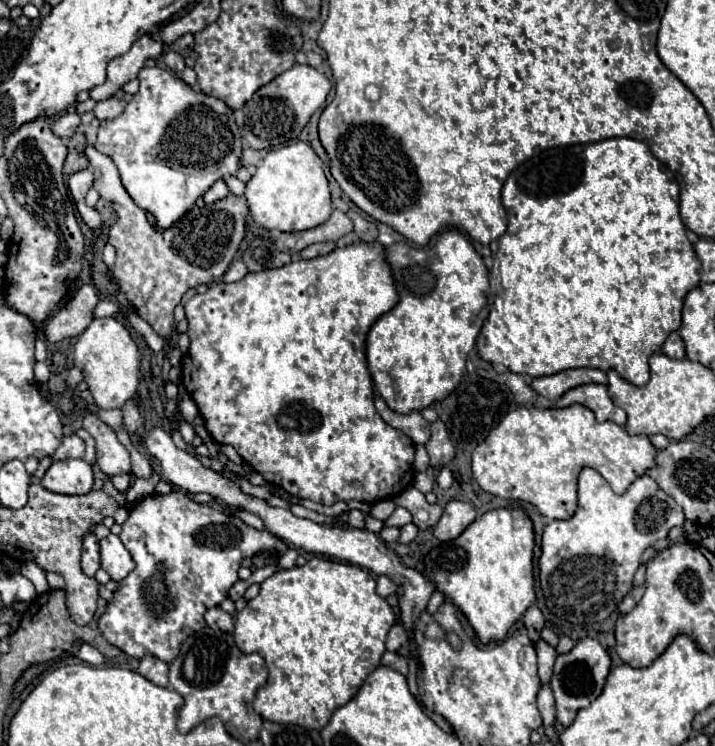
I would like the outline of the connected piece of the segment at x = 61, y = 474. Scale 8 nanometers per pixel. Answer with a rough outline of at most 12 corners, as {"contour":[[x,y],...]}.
{"contour":[[85,460],[53,462],[41,484],[57,494],[87,494]]}

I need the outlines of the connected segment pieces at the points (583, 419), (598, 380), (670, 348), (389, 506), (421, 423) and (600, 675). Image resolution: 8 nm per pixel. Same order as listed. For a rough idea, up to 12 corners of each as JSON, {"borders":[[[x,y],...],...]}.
{"borders":[[[585,406],[517,408],[475,448],[477,484],[549,520],[589,466],[623,494],[647,434]],[[571,368],[533,378],[529,386],[555,402],[581,384],[607,384],[597,368]],[[679,332],[669,334],[663,354],[677,360],[685,358]],[[393,500],[377,502],[371,514],[385,520],[393,510]],[[381,396],[379,416],[415,444],[429,442],[429,424],[419,412],[397,414]],[[595,638],[557,656],[551,688],[557,720],[601,694],[611,658]]]}

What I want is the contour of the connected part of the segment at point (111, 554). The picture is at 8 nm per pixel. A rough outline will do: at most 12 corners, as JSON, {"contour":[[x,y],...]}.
{"contour":[[115,534],[101,544],[101,568],[123,580],[135,566]]}

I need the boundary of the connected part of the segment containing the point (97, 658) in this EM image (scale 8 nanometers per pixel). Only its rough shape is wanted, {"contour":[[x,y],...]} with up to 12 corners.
{"contour":[[83,644],[77,654],[83,662],[101,666],[105,658],[101,652]]}

